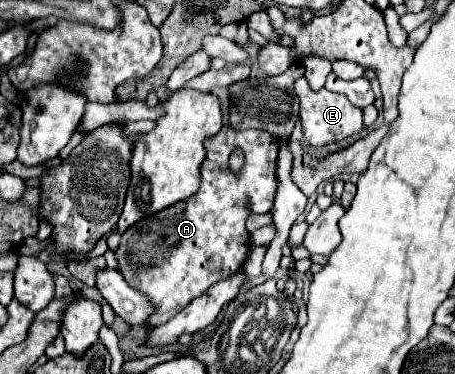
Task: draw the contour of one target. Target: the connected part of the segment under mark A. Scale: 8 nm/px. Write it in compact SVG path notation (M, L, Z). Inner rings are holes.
M223 125L221 131L205 141L207 157L201 165L201 187L195 195L189 199L175 203L151 217L141 219L137 225L129 227L121 235L121 245L115 251L119 261L119 271L123 273L125 281L131 287L137 287L143 291L149 301L157 307L157 313L153 315L151 323L161 325L167 323L173 315L177 315L183 307L187 307L195 297L203 295L213 283L233 275L237 269L243 267L247 255L249 255L249 233L245 229L245 221L251 213L269 213L273 207L273 195L275 195L275 161L279 151L279 139L275 135L269 135L267 131L237 131L229 125ZM241 149L245 163L239 169L239 173L233 173L229 169L229 155Z

